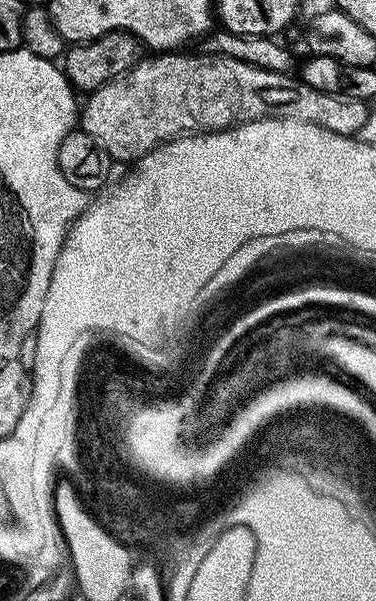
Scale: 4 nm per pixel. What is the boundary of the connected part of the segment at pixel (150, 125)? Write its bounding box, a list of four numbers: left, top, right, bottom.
[80,54,348,165]

